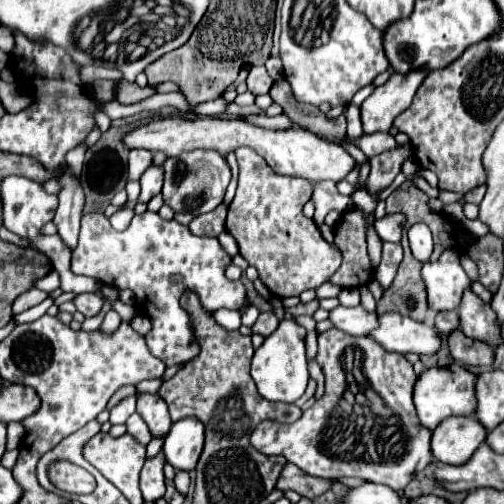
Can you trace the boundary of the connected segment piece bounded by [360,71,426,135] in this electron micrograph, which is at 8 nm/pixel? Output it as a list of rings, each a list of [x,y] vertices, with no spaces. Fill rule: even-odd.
[[[410,71],[406,75],[392,73],[384,85],[376,87],[374,93],[360,107],[364,133],[370,135],[378,131],[388,131],[396,115],[408,109],[408,103],[412,103],[412,97],[424,77],[426,75],[420,75],[420,71]]]

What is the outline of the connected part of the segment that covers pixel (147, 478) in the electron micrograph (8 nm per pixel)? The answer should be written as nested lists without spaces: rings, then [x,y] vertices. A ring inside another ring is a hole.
[[[158,453],[156,457],[146,459],[144,469],[140,473],[140,489],[146,501],[156,501],[164,497],[166,483],[164,483],[164,453]]]

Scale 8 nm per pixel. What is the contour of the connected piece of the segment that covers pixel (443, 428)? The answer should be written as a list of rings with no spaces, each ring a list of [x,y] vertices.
[[[474,417],[444,419],[432,433],[432,455],[446,465],[462,465],[486,439],[488,431]]]

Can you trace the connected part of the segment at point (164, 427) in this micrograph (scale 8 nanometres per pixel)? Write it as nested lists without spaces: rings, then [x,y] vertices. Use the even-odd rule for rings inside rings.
[[[138,393],[138,409],[142,419],[148,423],[154,437],[164,437],[170,431],[170,415],[166,401],[156,393]]]

